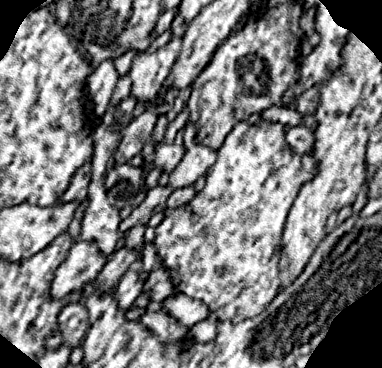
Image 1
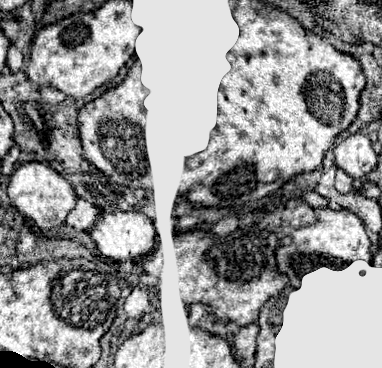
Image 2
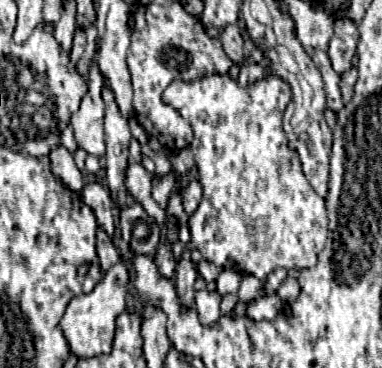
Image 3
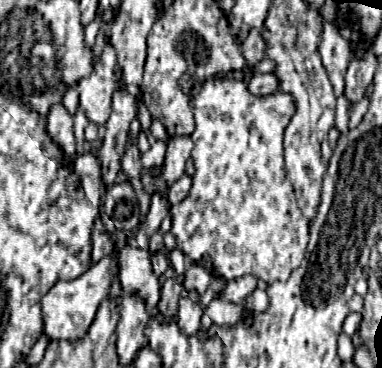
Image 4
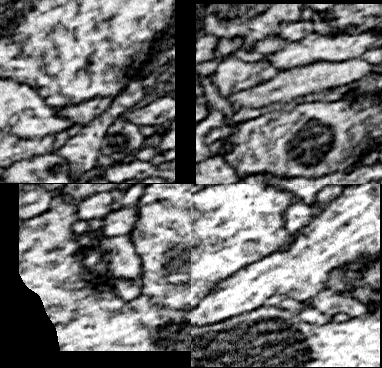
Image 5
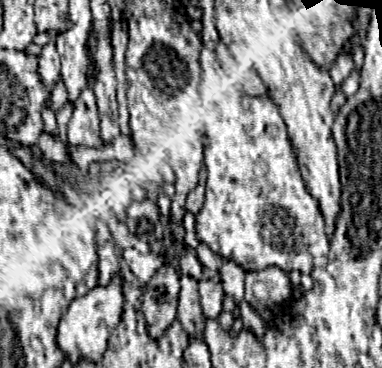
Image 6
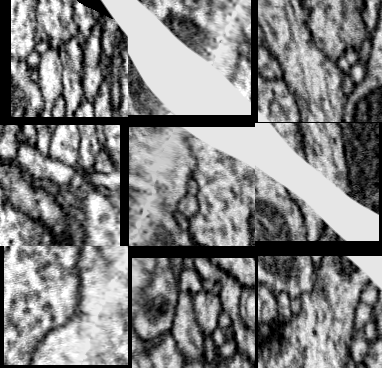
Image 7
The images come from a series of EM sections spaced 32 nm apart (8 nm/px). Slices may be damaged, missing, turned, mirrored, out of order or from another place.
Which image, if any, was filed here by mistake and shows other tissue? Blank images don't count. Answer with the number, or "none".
2

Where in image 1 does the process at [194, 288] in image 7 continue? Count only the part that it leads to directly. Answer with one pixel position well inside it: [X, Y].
[135, 240]

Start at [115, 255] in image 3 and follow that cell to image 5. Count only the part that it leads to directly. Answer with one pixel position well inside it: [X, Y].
[81, 114]

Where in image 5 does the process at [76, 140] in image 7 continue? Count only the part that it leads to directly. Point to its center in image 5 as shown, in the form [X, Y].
[231, 75]

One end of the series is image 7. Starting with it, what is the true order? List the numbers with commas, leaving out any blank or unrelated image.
7, 6, 5, 1, 4, 3

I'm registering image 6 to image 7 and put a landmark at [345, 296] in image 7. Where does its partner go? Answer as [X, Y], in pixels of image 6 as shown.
[366, 264]

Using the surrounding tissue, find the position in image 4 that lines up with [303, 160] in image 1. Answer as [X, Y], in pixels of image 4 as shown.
[273, 104]

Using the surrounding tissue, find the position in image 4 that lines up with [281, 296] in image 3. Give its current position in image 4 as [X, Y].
[247, 303]

